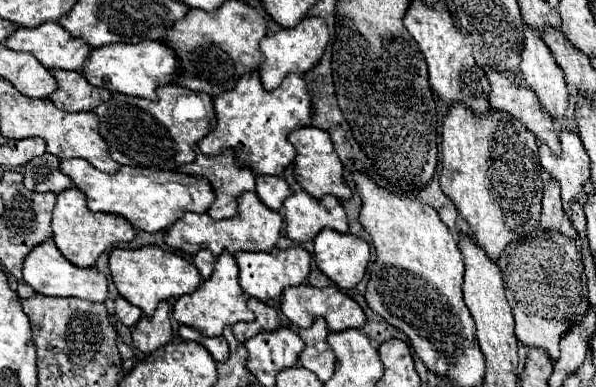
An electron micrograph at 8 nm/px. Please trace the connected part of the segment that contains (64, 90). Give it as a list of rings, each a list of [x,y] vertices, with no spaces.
[[[53,71],[59,89],[49,99],[63,111],[93,111],[111,97],[109,91],[89,85],[79,71]]]

